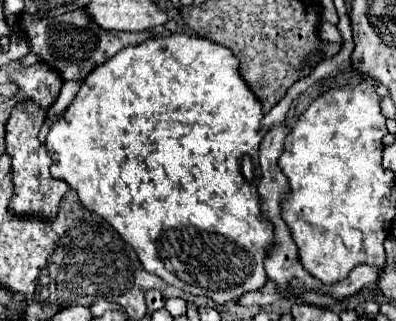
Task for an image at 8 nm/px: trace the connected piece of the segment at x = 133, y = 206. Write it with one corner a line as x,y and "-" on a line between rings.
170,34
166,38
150,38
144,44
128,46
120,50
112,60
96,66
84,80
82,88
78,90
72,104
66,108
60,120
56,120
48,132
46,148
52,158
50,174
56,180
68,182
70,188
78,192
80,202
90,212
96,212
100,218
108,220
120,236
136,250
142,266
166,280
168,284
190,292
212,298
216,304
226,304
240,298
244,292
258,290
266,284
266,272
262,266
264,248
272,242
272,228
270,222
260,214
260,196
256,192
262,172
258,164
258,146
262,140
262,106
258,98
250,92
246,82
240,78
238,72
238,58
222,44
200,38
196,34

